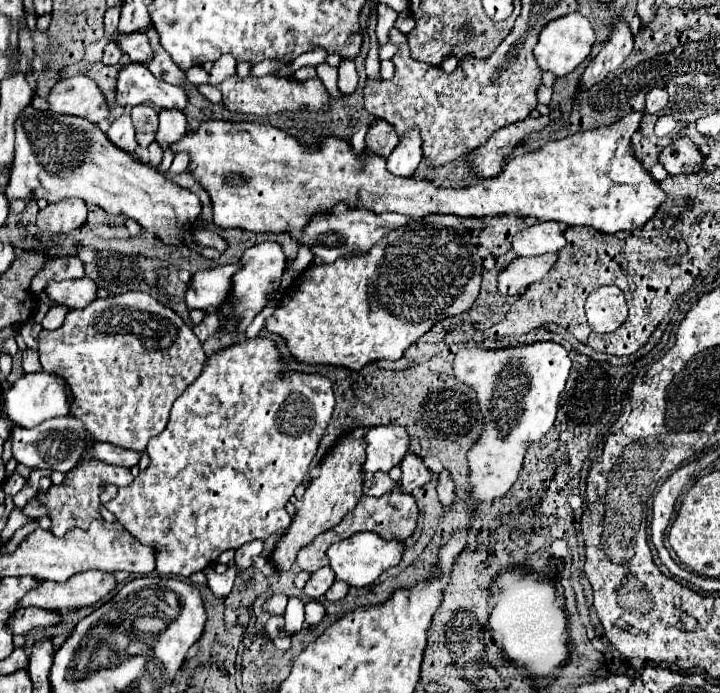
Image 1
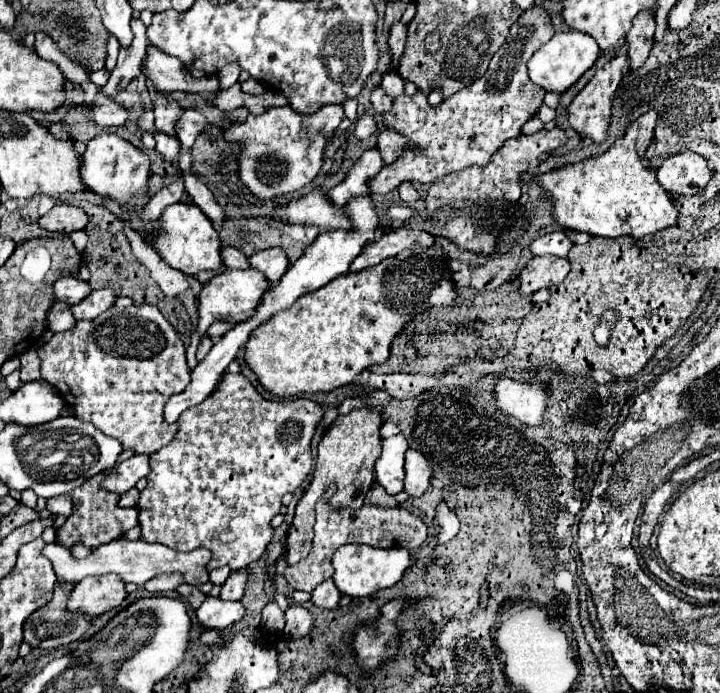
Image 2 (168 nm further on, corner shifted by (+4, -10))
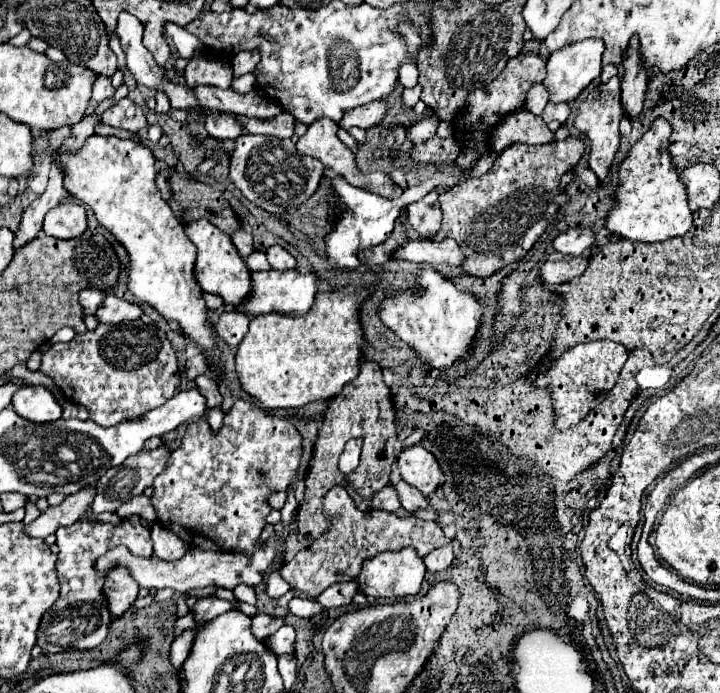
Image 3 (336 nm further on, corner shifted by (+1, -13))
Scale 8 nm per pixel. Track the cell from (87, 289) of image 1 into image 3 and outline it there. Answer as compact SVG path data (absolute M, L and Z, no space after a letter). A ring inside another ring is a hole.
M108 294L104 298L104 304L98 308L96 316L104 324L120 324L126 320L138 320L142 316L142 308L138 304L126 302L114 294Z

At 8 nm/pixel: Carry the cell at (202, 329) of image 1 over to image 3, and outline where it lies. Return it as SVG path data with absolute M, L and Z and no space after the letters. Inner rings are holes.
M196 354L196 356L192 356L192 358L188 358L186 360L186 378L188 380L196 380L196 376L200 376L200 374L206 374L208 372L208 368L206 368L206 360L204 360L204 356L202 354Z

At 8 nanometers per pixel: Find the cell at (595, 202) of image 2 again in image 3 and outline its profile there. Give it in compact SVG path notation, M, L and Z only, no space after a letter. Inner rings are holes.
M656 118L650 130L632 146L628 158L622 162L618 170L620 186L616 190L616 208L610 212L608 222L606 222L606 228L612 234L634 240L634 242L662 242L668 238L684 236L692 228L692 212L688 208L688 194L678 176L678 168L672 162L672 154L668 150L670 134L672 134L672 126L664 118Z

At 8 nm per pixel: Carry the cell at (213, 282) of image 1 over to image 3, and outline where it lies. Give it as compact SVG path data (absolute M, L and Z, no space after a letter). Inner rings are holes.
M292 268L288 272L276 272L276 270L252 272L252 294L244 302L244 306L238 308L238 312L244 312L250 318L260 314L270 314L270 312L282 314L282 316L302 316L312 308L316 292L318 292L316 274L312 272L300 274L298 268Z

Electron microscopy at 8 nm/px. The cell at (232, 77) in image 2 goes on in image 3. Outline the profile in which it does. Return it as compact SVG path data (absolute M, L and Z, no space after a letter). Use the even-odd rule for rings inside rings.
M254 48L254 50L244 50L244 52L238 52L234 58L232 58L232 70L234 70L234 76L242 76L242 74L248 74L248 72L254 72L254 68L258 66L260 62L260 48Z

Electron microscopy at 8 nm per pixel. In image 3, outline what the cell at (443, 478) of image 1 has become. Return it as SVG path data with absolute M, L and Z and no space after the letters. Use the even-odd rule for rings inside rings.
M448 544L444 548L432 550L424 558L424 564L426 564L428 572L442 572L442 570L446 570L452 564L452 560L454 560L454 552L452 552L452 544Z

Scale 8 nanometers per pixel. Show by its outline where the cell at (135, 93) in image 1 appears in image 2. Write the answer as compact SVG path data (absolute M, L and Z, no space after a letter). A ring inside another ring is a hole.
M183 109L179 121L175 123L175 131L184 150L191 149L195 137L205 129L205 125L207 125L207 119L197 109Z

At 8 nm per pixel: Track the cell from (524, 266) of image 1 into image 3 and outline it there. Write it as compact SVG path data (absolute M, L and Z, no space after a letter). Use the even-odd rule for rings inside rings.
M552 252L548 260L542 264L540 276L544 278L546 284L562 284L584 274L586 266L588 266L588 260L584 256L564 256L564 254Z

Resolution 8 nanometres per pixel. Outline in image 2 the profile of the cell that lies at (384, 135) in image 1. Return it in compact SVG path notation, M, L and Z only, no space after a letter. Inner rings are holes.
M381 131L379 137L377 137L377 151L381 153L383 163L385 165L393 163L401 155L405 143L407 143L405 137L401 137L399 133L395 133L395 131Z

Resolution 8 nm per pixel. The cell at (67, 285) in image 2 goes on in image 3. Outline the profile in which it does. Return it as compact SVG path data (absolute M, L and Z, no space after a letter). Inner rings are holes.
M82 290L80 292L80 304L84 306L84 314L96 314L96 308L102 304L104 292L100 290Z

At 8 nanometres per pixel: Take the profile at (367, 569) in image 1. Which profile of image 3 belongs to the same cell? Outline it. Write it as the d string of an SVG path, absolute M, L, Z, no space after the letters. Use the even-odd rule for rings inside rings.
M404 548L400 552L382 552L382 554L366 560L356 582L360 584L360 592L366 596L396 600L396 598L404 598L404 596L416 596L420 592L424 572L426 572L426 566L424 566L422 558L412 548Z

